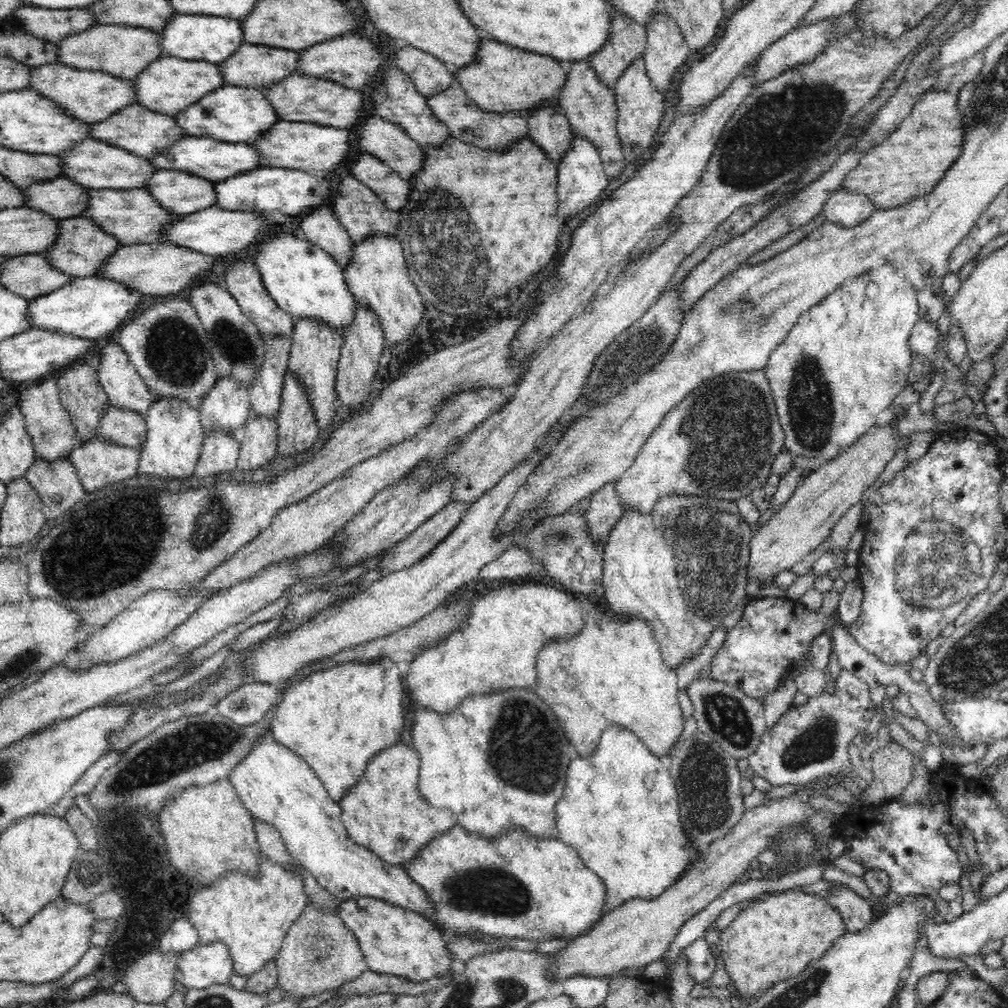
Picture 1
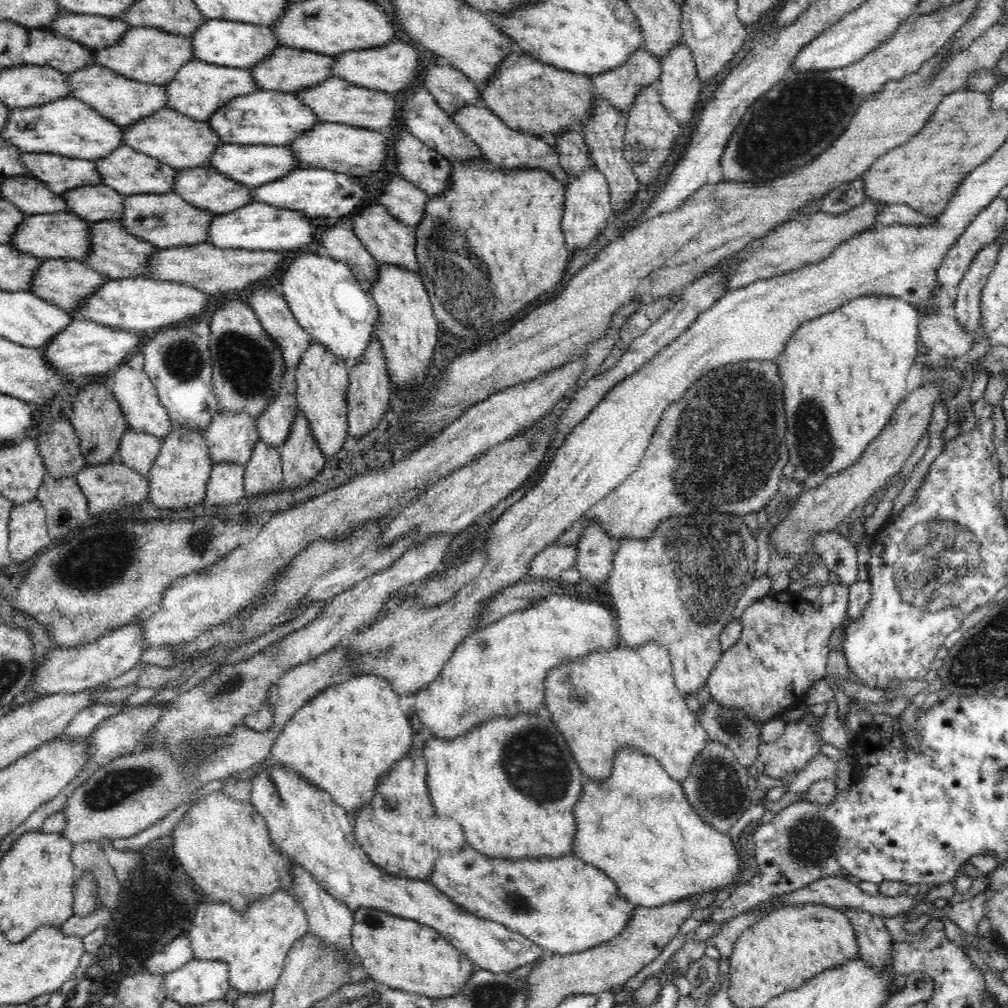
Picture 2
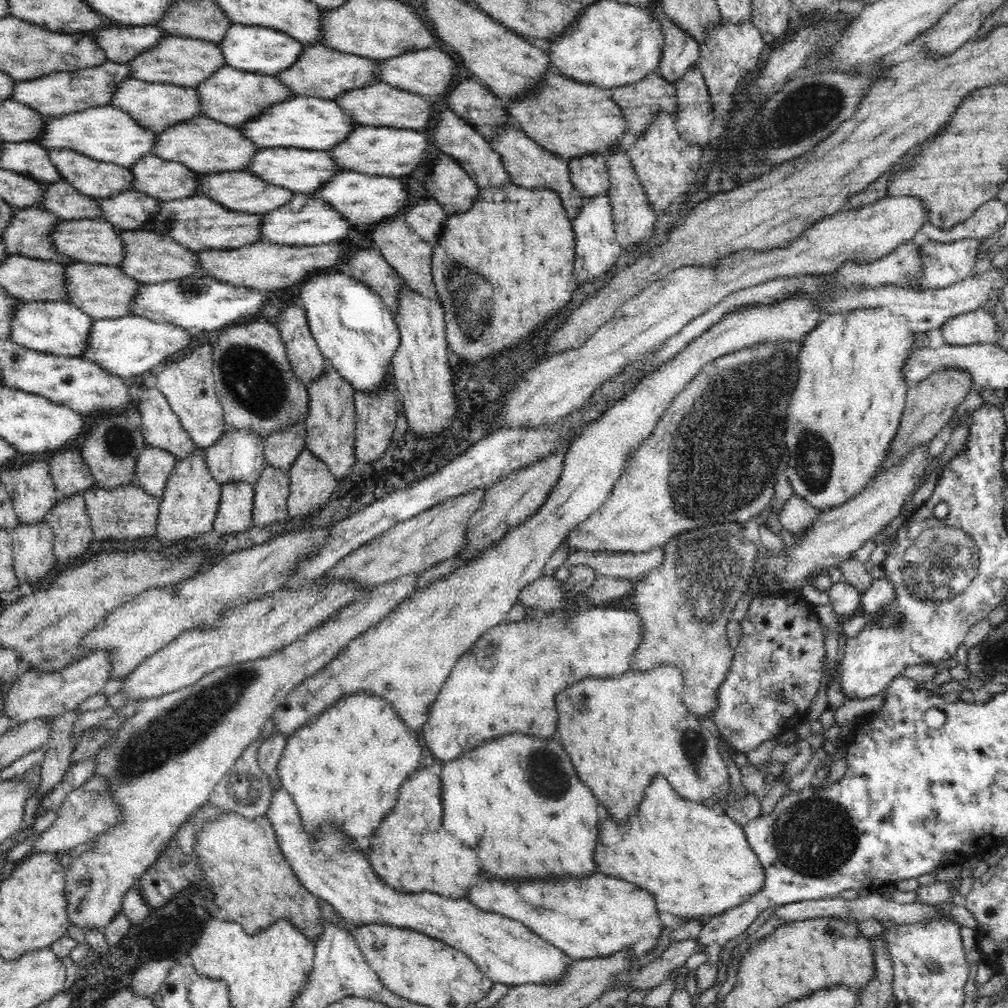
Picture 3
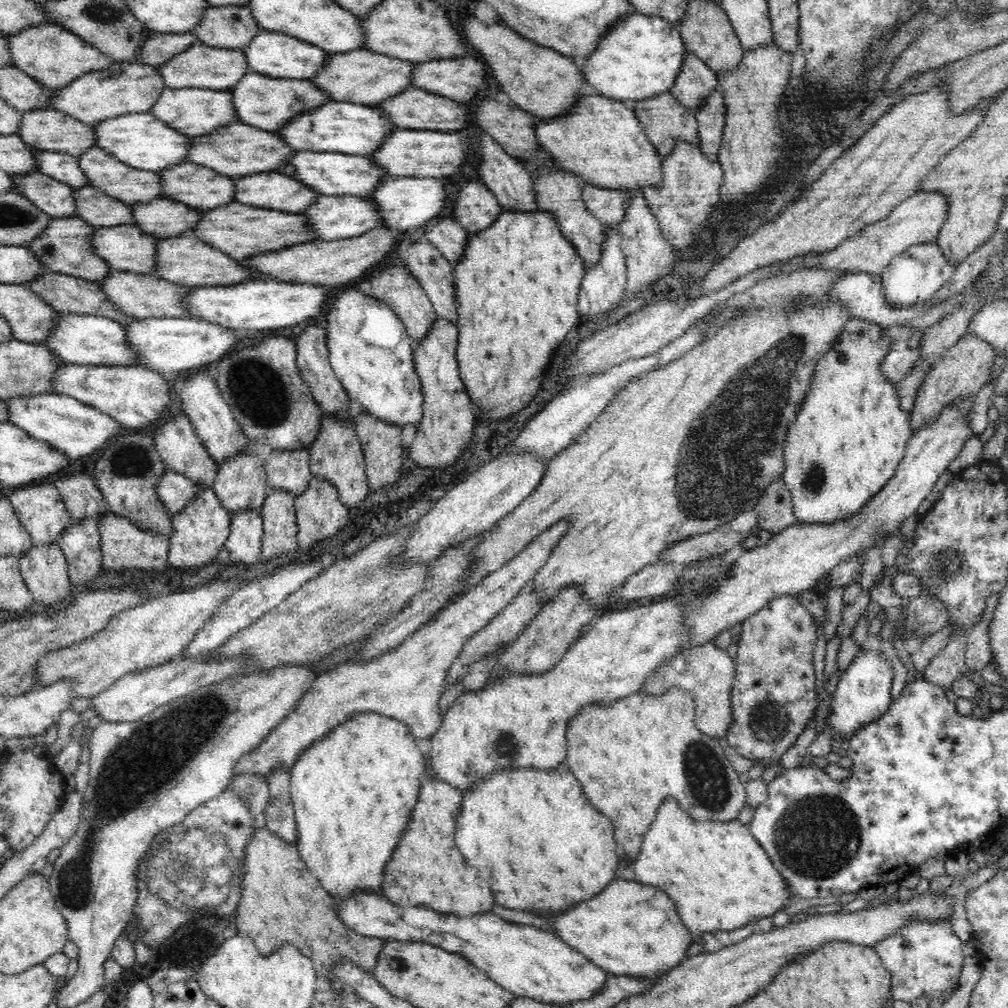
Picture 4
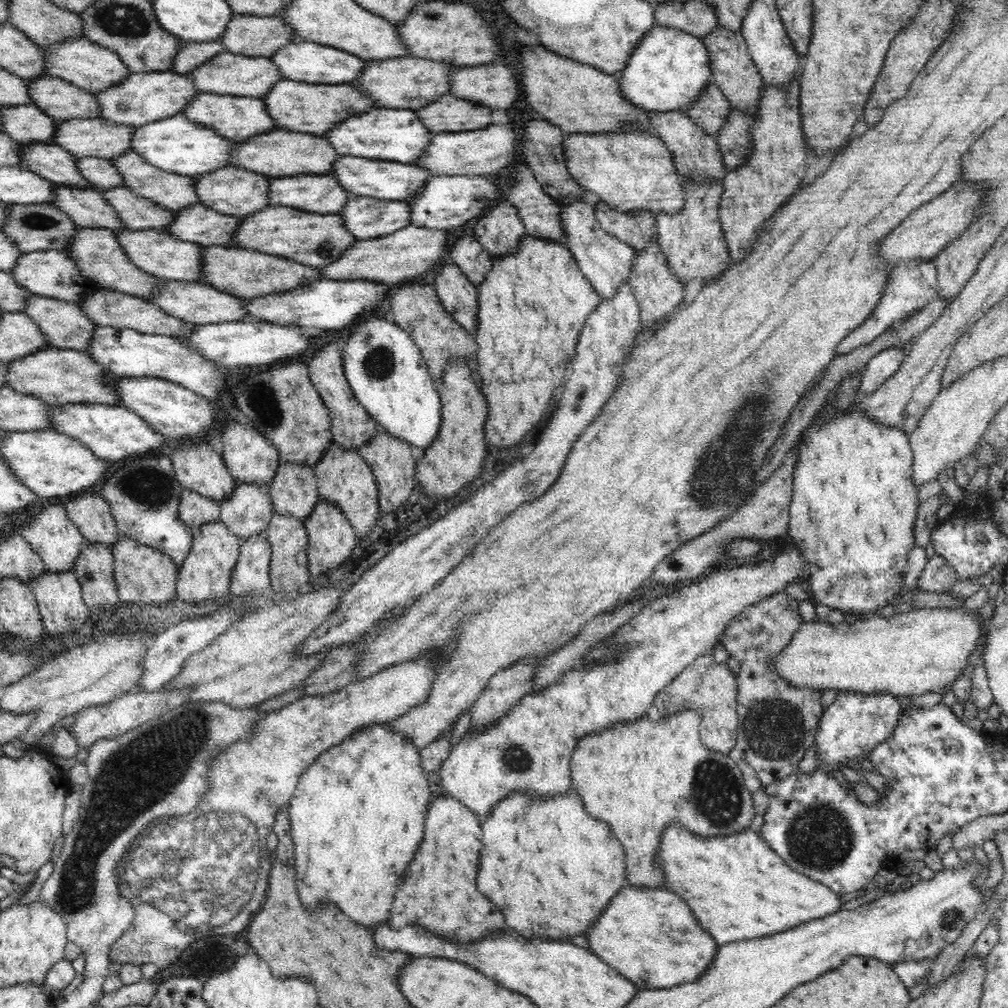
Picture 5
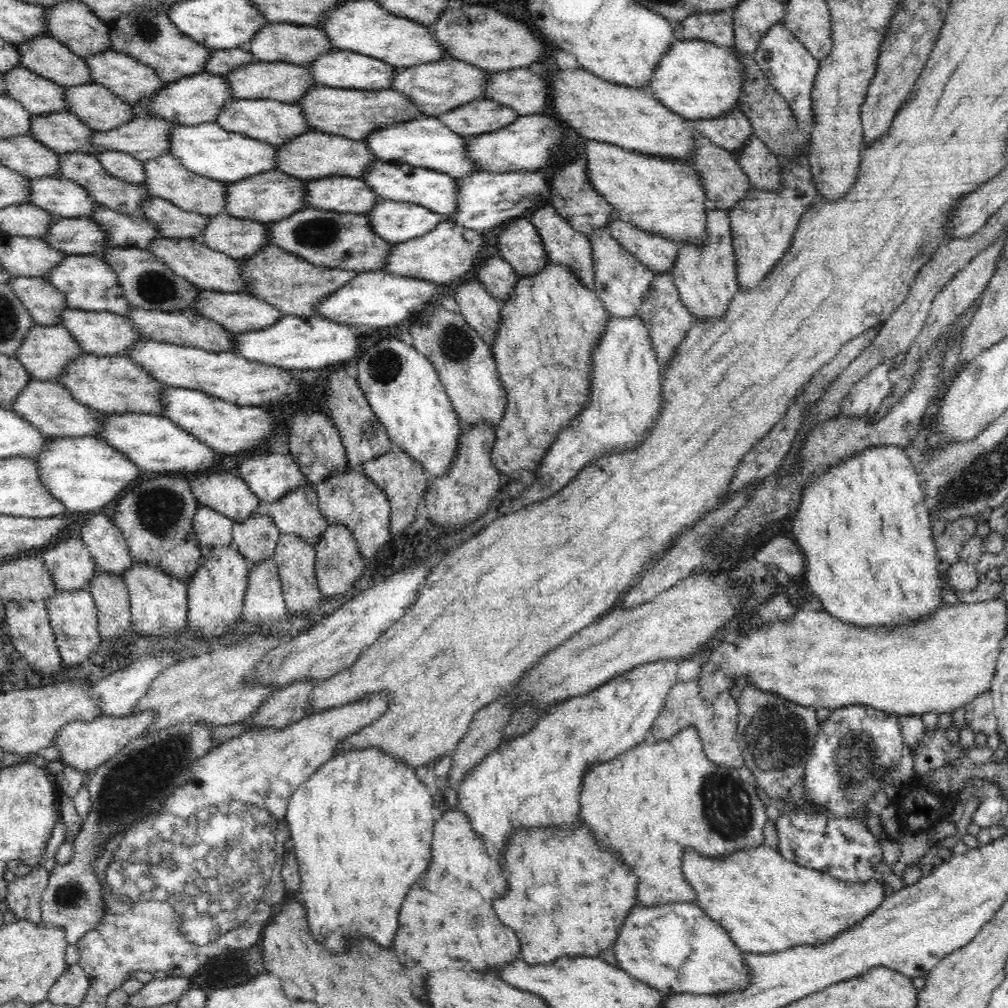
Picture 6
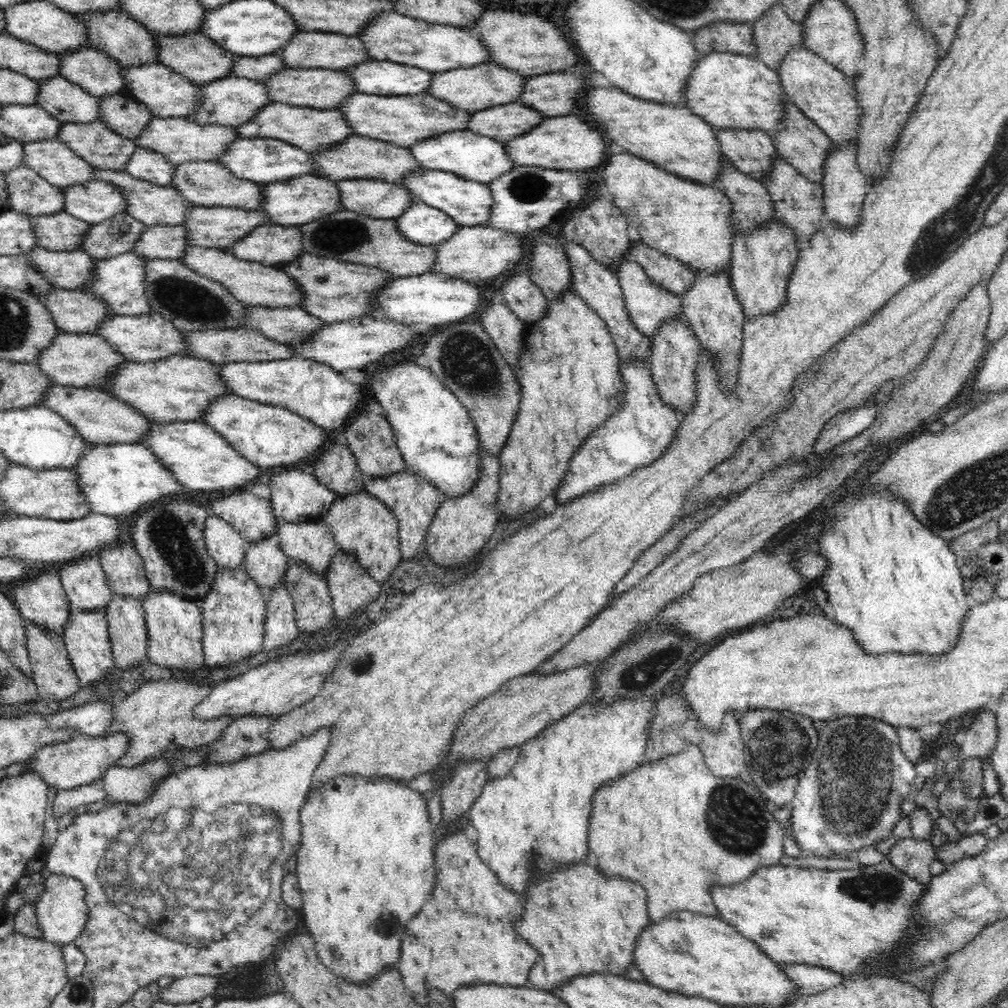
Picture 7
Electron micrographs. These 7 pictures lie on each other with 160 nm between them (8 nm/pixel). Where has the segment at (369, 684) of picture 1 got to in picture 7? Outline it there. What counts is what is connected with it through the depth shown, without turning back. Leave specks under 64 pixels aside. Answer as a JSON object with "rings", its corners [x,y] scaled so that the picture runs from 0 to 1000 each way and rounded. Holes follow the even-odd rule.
{"rings":[[[333,770],[331,774],[325,774],[319,782],[307,785],[302,798],[298,803],[299,837],[294,848],[294,868],[297,872],[297,881],[301,887],[301,897],[298,902],[302,906],[303,923],[312,931],[313,942],[317,946],[317,952],[321,958],[325,958],[335,968],[341,968],[349,974],[359,974],[375,968],[375,964],[383,958],[391,958],[397,948],[397,929],[401,927],[399,919],[405,911],[409,911],[419,897],[429,889],[429,879],[433,875],[433,861],[431,848],[431,820],[427,814],[427,808],[423,801],[425,789],[407,783],[401,775],[391,773],[373,772],[373,774],[361,774],[359,770]]]}

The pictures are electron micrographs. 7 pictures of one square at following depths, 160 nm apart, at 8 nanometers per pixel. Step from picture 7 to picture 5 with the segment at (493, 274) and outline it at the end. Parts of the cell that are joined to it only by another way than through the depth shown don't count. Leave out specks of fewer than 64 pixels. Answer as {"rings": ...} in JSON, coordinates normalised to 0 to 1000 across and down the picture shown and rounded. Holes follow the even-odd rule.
{"rings":[[[405,223],[389,232],[366,237],[353,237],[346,247],[337,251],[327,262],[315,265],[319,277],[364,278],[379,280],[387,285],[418,280],[421,270],[444,257],[444,232],[440,228]]]}

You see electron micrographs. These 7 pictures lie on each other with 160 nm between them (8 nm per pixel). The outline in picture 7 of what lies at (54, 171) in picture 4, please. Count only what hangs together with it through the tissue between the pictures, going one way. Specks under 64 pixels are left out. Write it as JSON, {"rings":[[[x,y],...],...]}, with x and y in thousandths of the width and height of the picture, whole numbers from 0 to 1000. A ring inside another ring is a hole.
{"rings":[[[136,147],[129,155],[124,170],[137,178],[159,185],[167,185],[170,184],[174,166],[175,164],[171,164],[167,158],[163,158],[159,151]]]}

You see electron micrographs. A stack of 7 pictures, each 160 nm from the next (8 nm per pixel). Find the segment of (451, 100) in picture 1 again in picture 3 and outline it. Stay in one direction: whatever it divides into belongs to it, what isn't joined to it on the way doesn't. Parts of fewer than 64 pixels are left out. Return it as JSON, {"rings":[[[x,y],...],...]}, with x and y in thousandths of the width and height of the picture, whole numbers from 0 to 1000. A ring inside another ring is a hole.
{"rings":[[[500,122],[493,125],[493,132],[483,140],[486,142],[488,149],[491,149],[497,155],[498,163],[502,166],[502,172],[504,172],[505,179],[508,182],[520,187],[542,186],[552,189],[558,197],[558,202],[562,207],[562,213],[563,213],[565,220],[571,216],[578,203],[579,196],[569,187],[563,162],[560,158],[524,137],[521,131],[509,122],[506,124]]]}

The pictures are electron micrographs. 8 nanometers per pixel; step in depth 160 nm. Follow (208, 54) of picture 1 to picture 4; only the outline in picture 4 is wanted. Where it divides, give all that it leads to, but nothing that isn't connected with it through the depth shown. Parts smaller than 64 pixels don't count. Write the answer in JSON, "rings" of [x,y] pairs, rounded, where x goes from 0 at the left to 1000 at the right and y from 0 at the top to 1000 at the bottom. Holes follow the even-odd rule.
{"rings":[[[263,29],[254,33],[254,36],[251,36],[239,51],[243,54],[244,62],[250,70],[277,78],[309,79],[326,55],[322,50],[296,40],[287,34]]]}

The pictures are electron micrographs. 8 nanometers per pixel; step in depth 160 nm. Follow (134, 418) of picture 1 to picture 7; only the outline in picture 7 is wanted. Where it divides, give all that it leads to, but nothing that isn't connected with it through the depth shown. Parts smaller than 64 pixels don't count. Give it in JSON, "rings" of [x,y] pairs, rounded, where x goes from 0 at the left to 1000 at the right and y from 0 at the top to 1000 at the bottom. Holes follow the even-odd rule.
{"rings":[[[207,510],[201,526],[206,550],[222,563],[241,563],[247,538],[226,517]]]}

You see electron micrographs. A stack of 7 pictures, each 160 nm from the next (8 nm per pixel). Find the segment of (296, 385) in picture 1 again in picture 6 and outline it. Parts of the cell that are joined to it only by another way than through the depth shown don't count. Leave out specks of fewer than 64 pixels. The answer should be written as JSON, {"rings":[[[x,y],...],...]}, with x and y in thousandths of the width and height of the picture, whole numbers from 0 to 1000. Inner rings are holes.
{"rings":[[[325,519],[324,525],[316,532],[313,544],[313,570],[318,588],[323,595],[330,595],[334,589],[341,589],[351,583],[361,565],[361,555],[357,550],[349,527],[335,519]]]}

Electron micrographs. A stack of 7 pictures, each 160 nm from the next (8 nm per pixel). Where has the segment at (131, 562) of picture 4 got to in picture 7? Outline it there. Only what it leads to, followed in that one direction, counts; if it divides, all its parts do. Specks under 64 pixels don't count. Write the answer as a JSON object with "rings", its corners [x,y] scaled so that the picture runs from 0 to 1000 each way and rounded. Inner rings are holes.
{"rings":[[[152,584],[140,595],[147,626],[148,655],[175,667],[192,667],[203,660],[202,628],[196,596],[171,586]]]}

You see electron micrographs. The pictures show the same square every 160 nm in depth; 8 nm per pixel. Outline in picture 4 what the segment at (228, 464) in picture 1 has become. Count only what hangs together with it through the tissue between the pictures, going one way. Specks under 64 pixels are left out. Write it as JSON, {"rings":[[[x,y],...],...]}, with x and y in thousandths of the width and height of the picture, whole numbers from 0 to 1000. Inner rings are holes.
{"rings":[[[236,506],[229,510],[227,531],[217,546],[220,561],[258,559],[261,516],[256,506]]]}

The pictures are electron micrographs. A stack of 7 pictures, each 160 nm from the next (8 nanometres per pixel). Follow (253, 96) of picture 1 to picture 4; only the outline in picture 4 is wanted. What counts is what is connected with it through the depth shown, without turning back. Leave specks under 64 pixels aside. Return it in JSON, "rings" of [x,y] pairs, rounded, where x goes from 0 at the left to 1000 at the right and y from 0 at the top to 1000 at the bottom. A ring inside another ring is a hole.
{"rings":[[[325,100],[313,108],[296,112],[282,125],[273,129],[286,145],[310,151],[336,151],[367,155],[380,139],[395,125],[391,125],[380,109],[360,103]]]}

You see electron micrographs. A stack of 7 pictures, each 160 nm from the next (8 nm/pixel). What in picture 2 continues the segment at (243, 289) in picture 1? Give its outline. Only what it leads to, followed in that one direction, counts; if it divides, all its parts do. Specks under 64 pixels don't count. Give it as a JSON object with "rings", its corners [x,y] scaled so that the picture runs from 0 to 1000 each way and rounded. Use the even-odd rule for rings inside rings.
{"rings":[[[266,282],[252,283],[246,296],[245,302],[254,311],[261,327],[274,338],[284,361],[295,366],[298,354],[310,339],[308,332],[293,316],[282,296]]]}

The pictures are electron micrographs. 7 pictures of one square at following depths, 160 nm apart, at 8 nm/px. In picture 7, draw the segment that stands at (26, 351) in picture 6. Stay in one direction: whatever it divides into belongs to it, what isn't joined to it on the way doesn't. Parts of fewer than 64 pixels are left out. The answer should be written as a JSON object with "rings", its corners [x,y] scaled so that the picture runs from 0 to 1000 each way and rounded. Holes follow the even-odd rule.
{"rings":[[[64,330],[58,331],[51,340],[37,354],[35,360],[40,363],[42,370],[62,383],[73,383],[75,385],[93,384],[100,386],[107,375],[127,358],[110,344],[102,335],[91,330]]]}

